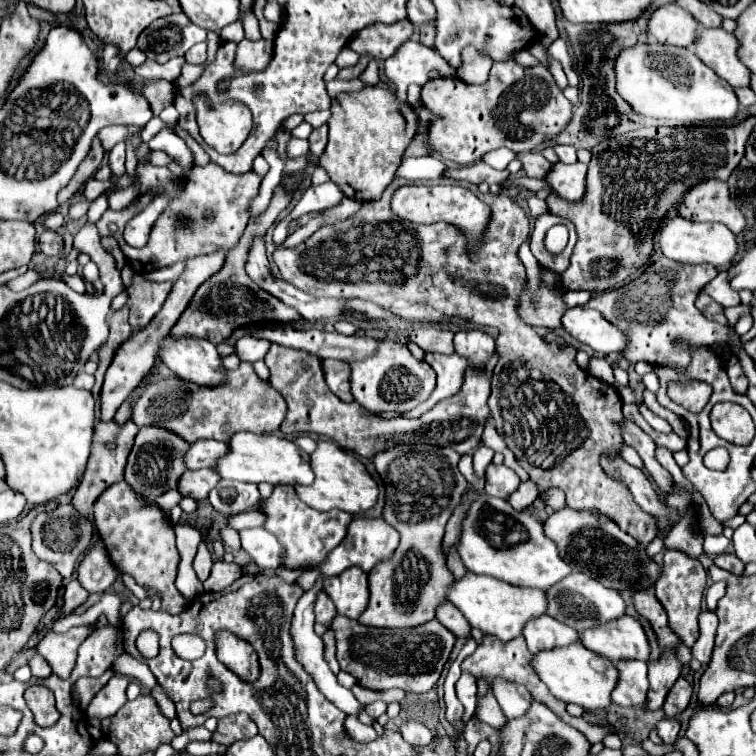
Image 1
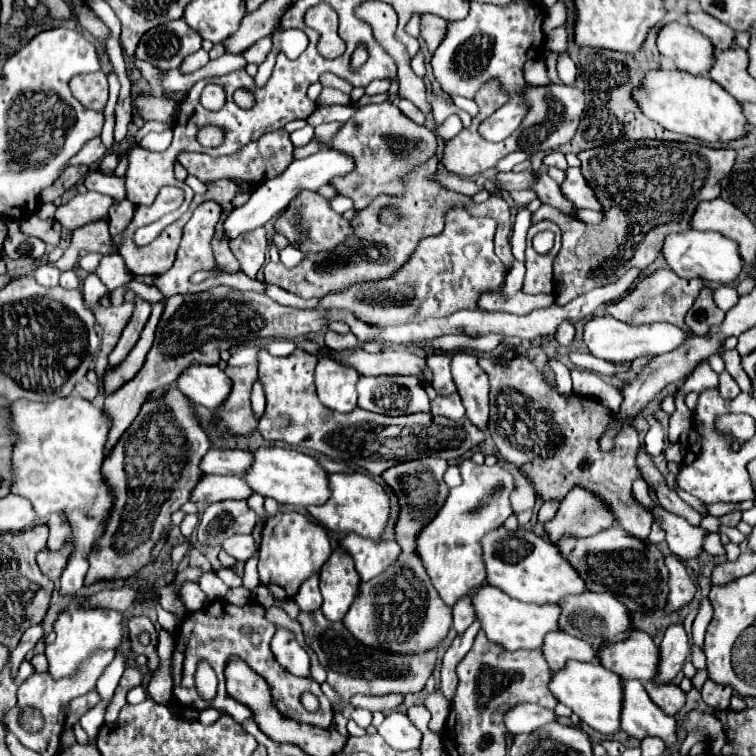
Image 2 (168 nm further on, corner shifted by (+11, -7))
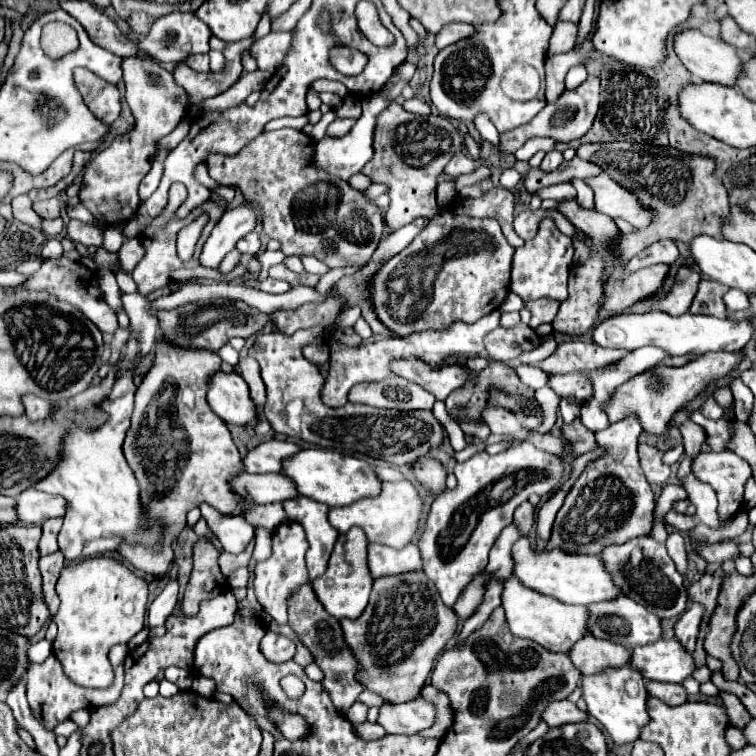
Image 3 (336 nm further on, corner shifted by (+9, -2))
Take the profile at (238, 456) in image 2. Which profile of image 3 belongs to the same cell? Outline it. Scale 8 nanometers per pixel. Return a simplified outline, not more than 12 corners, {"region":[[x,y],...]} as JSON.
{"region":[[263,441],[243,457],[247,473],[277,473],[299,447]]}

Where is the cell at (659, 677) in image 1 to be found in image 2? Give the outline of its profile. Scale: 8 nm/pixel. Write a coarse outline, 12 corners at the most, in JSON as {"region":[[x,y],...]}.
{"region":[[671,624],[661,642],[659,676],[671,682],[689,654],[683,624]]}

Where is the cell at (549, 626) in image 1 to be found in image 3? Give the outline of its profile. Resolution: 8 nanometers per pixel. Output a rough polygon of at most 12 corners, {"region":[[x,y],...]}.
{"region":[[585,635],[569,649],[583,675],[627,665],[631,651]]}

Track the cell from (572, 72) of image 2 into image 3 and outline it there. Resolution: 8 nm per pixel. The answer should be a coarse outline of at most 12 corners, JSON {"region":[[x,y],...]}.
{"region":[[583,65],[573,67],[567,73],[565,87],[577,87],[587,79]]}

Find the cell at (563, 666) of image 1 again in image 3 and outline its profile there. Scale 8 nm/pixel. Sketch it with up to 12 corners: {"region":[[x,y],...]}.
{"region":[[627,667],[581,675],[587,713],[615,745],[649,719],[645,679]]}

